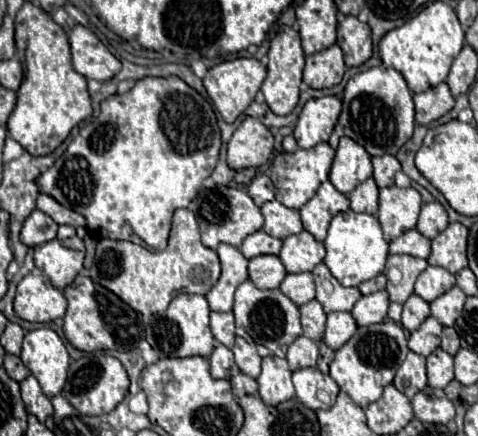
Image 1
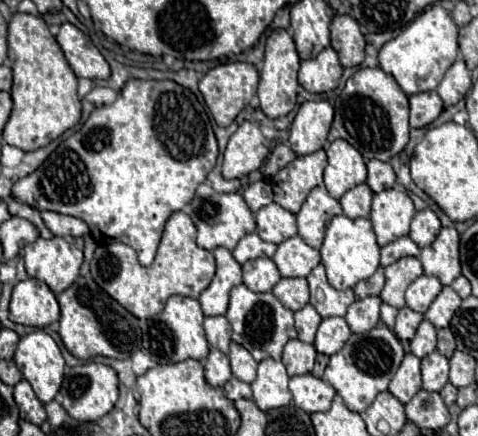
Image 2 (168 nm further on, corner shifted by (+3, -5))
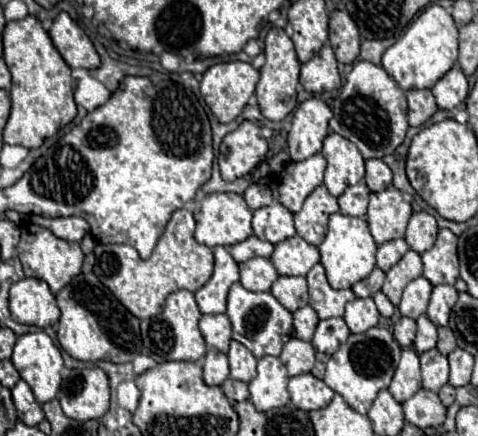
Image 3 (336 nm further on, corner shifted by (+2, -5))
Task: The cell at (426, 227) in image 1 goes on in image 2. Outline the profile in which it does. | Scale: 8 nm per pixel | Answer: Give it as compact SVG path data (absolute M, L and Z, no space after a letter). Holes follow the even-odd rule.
M423 209L423 211L417 211L417 215L413 217L409 237L419 247L427 247L429 243L433 243L433 239L437 239L439 229L441 229L439 217L431 209Z

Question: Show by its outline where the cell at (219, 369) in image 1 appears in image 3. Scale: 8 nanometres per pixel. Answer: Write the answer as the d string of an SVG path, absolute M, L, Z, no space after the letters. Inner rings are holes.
M214 347L208 349L208 353L202 361L202 367L204 367L204 383L206 385L222 385L230 377L228 357Z

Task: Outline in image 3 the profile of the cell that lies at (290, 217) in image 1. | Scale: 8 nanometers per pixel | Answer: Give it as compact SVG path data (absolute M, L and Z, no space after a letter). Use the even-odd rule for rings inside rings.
M278 201L254 211L252 229L258 239L266 239L272 245L296 235L292 213Z

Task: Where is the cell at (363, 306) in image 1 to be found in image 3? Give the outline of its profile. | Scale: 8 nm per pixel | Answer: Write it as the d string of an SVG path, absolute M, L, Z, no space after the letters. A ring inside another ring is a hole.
M370 297L354 299L346 305L344 321L352 333L362 333L362 331L368 331L370 327L376 327L378 319L380 319L380 313Z

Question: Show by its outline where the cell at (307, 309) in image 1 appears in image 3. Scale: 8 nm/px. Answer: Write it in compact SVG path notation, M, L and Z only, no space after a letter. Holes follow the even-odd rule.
M310 305L294 311L294 335L298 339L310 341L316 331L316 325L318 325L318 315Z

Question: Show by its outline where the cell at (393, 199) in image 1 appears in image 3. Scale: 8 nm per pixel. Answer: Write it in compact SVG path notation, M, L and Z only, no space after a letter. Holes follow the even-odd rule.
M388 187L380 193L370 195L366 221L378 245L404 237L410 215L412 207L408 201L404 201L396 187Z

